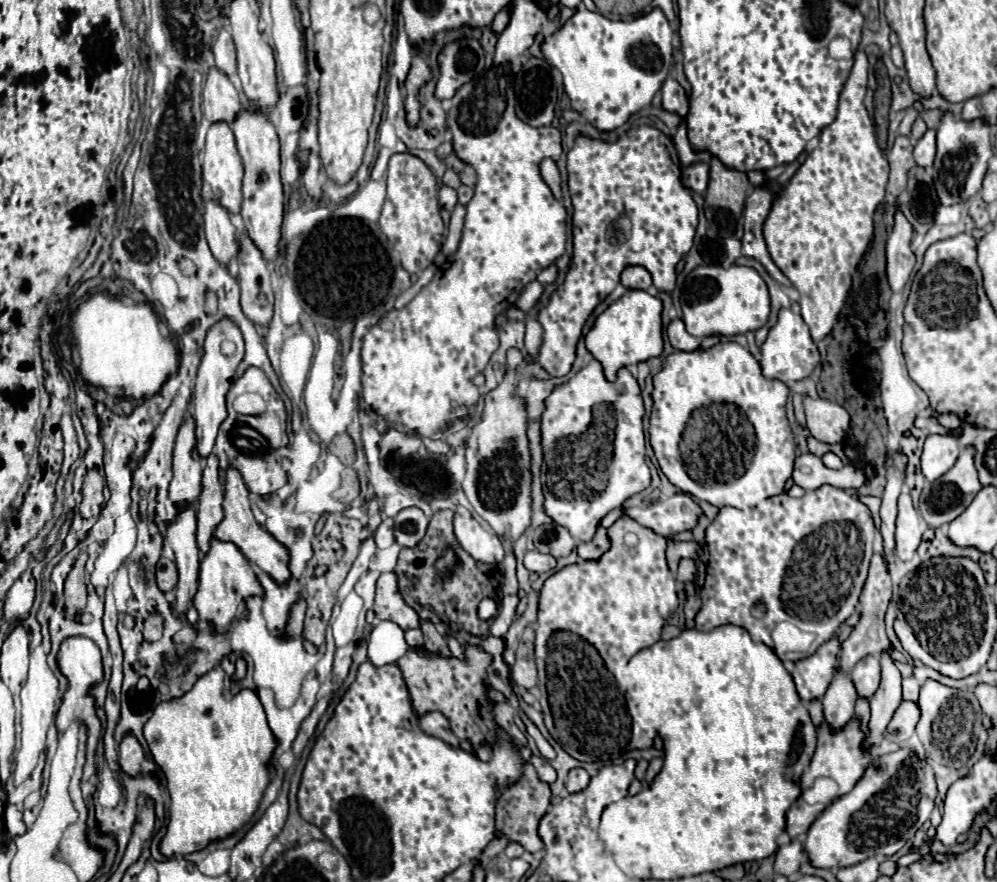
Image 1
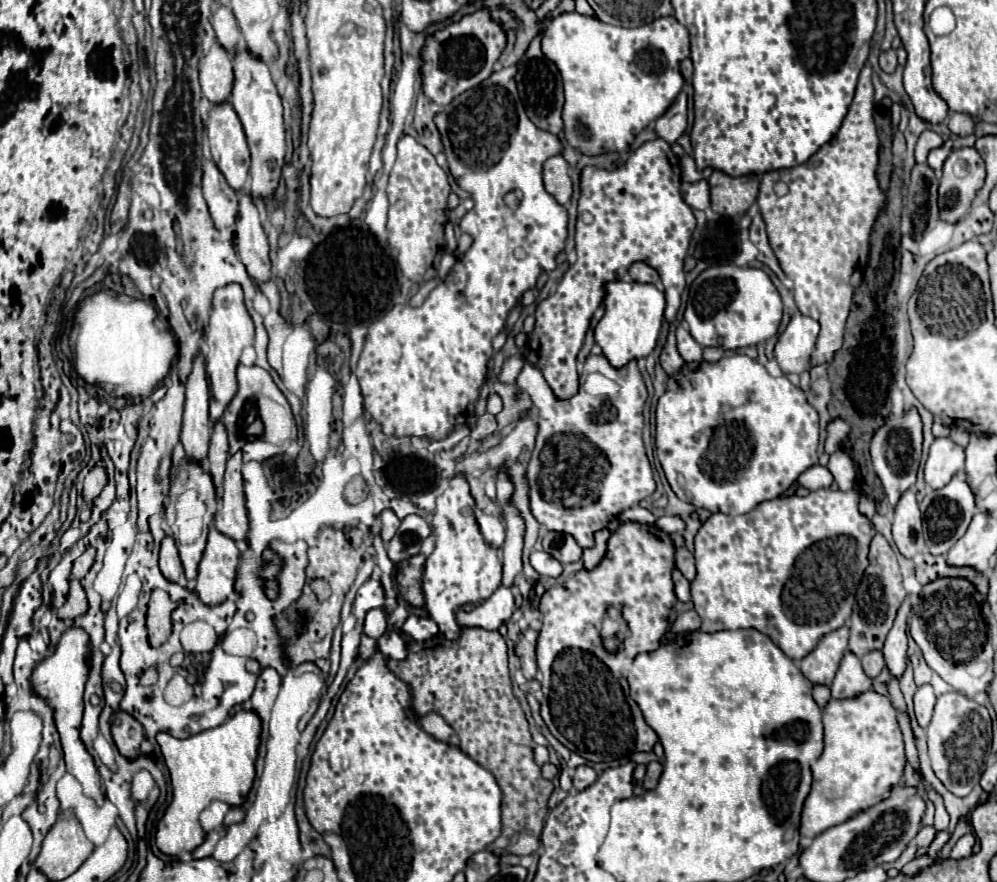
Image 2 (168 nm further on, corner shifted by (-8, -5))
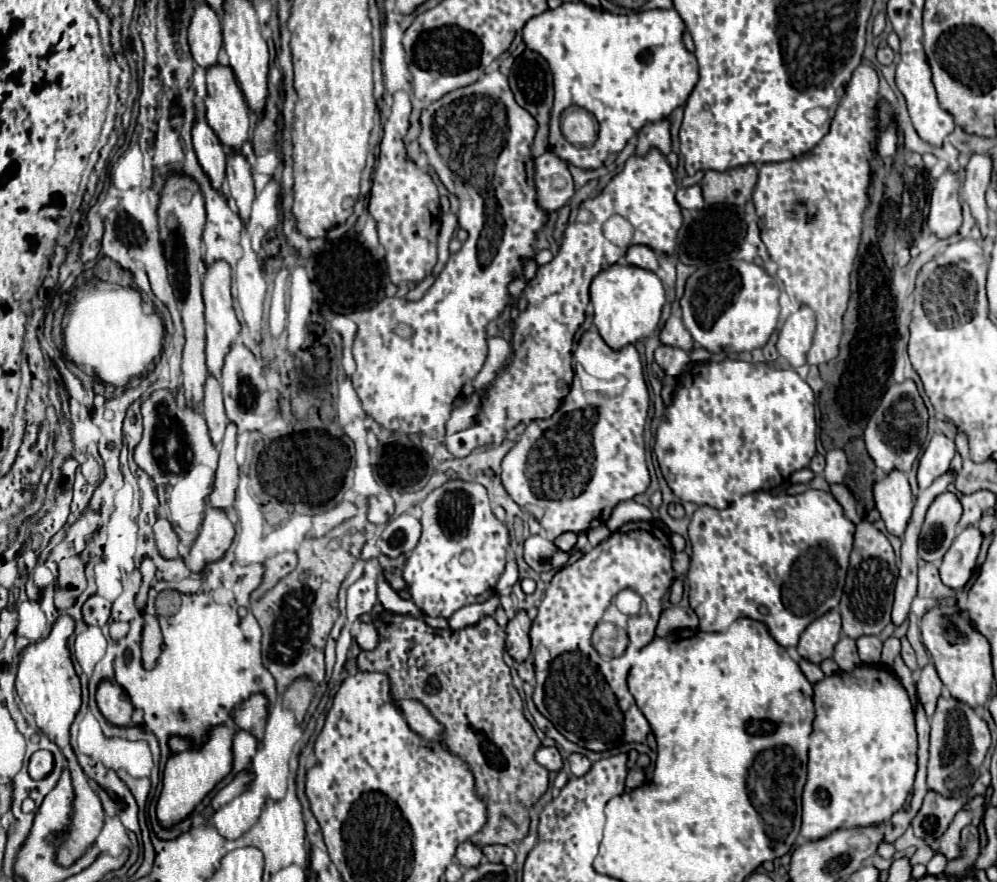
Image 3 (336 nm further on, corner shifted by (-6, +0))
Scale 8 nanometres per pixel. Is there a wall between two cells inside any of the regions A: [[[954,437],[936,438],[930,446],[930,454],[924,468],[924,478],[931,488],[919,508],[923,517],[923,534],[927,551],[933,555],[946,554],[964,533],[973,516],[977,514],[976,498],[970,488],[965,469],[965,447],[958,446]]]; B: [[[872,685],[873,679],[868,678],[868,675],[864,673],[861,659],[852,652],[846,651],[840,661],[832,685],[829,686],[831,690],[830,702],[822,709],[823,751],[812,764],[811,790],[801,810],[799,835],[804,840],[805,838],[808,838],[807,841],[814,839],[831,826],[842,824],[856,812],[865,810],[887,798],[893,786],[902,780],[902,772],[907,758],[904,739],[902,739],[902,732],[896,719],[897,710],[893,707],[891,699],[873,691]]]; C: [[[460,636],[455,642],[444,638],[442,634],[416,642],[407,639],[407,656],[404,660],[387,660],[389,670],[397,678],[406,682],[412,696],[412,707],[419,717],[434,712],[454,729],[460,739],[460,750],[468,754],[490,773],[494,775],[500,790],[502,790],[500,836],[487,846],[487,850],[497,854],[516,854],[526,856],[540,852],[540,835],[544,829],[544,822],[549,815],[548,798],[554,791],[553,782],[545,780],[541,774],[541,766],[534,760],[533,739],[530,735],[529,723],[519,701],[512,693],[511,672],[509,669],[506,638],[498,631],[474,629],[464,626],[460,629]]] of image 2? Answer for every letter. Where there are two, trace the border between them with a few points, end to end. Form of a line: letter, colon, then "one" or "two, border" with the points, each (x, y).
A: two, border (963, 470), (958, 471), (944, 485), (931, 489)
B: two, border (870, 689), (855, 697), (831, 699)
C: one

